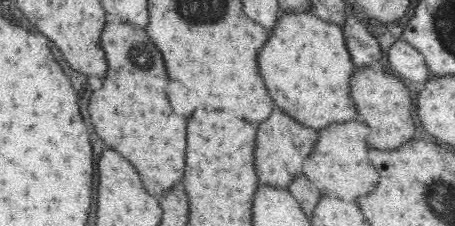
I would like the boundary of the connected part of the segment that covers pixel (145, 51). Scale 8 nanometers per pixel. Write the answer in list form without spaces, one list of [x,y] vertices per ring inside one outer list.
[[[106,23],[101,34],[110,72],[104,78],[104,88],[94,92],[98,102],[90,102],[88,106],[94,130],[108,146],[112,146],[112,150],[120,150],[120,154],[130,160],[152,196],[164,195],[164,190],[168,190],[168,186],[176,186],[180,182],[180,174],[184,174],[186,150],[186,118],[176,116],[168,96],[164,94],[164,82],[168,82],[168,74],[164,74],[164,60],[160,58],[160,50],[156,50],[154,42],[148,38],[148,33],[140,26]]]

